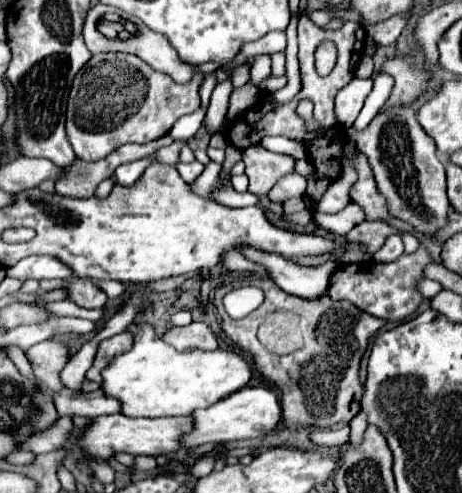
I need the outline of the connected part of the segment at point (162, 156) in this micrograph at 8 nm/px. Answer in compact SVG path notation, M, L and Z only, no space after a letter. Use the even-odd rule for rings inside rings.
M174 141L170 147L162 147L158 149L152 159L158 161L158 163L166 163L166 165L176 165L178 163L178 157L180 157L180 149L182 149L184 141Z

